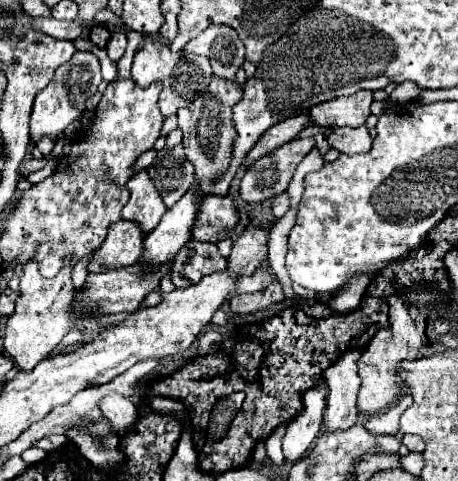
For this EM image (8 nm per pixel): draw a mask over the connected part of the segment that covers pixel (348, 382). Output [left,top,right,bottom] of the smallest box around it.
[323,347,363,431]

